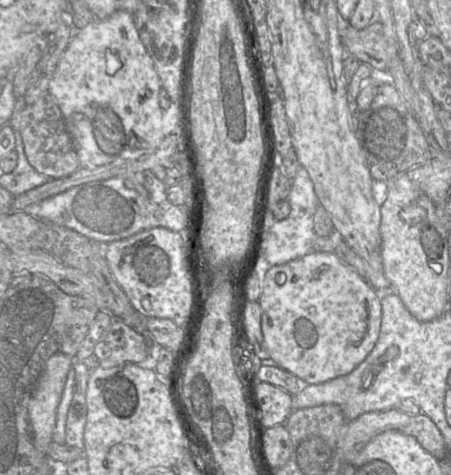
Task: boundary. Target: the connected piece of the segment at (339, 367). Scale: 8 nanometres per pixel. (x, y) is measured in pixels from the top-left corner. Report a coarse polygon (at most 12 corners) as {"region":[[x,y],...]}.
{"region":[[333,252],[271,266],[270,358],[308,384],[352,372],[381,293]]}

